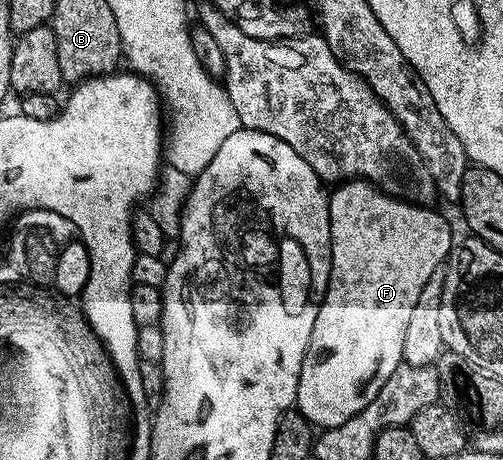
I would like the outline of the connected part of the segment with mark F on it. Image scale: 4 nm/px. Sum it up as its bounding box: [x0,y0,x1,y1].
[295,180,453,430]

